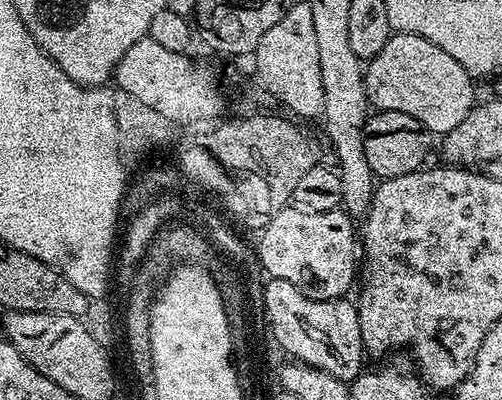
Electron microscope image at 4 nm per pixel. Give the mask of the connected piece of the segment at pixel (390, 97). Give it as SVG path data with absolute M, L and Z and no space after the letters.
M391 33L376 57L364 66L366 100L375 111L404 112L412 120L420 120L431 135L445 136L468 116L476 104L475 79L444 48L436 48L415 34Z

